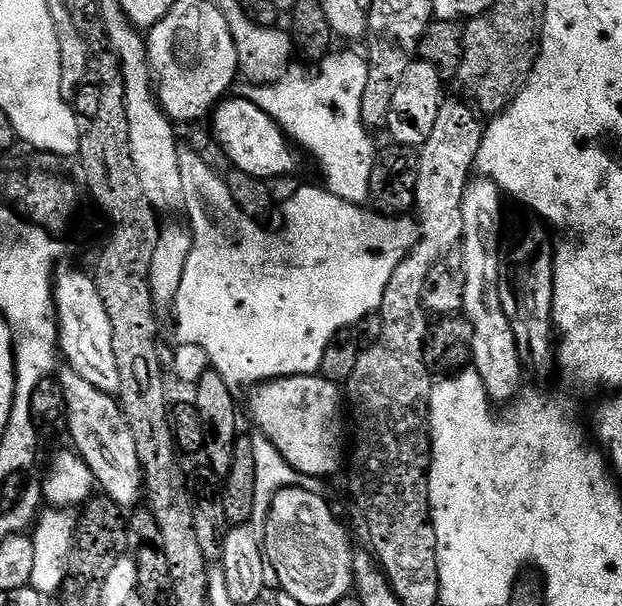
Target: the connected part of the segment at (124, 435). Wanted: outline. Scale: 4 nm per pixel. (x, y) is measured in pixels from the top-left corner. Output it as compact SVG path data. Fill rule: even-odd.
M70 368L61 370L58 371L57 381L63 390L67 405L66 433L71 434L73 444L71 446L92 470L98 489L106 497L124 508L138 507L138 502L141 502L145 494L143 468L137 460L133 432L129 432L129 424L125 424L125 416L121 412L118 401L112 395L93 388L93 384L77 376L75 370Z

